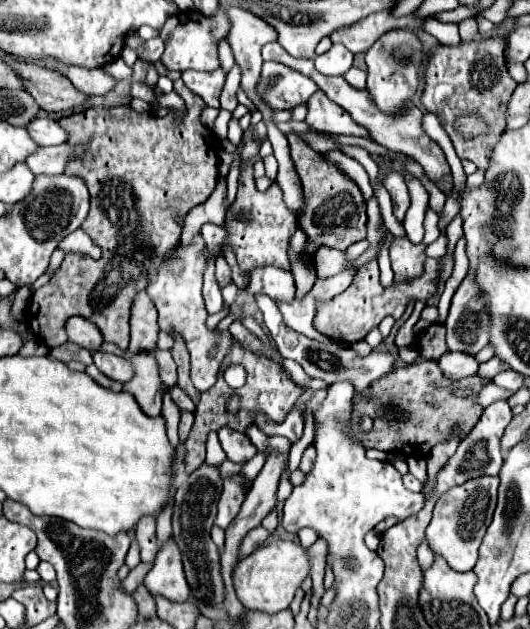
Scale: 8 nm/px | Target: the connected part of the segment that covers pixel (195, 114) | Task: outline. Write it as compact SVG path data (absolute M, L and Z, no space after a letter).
M183 79L175 81L175 91L187 103L187 113L183 115L183 119L179 119L173 111L167 113L165 117L157 117L153 113L139 115L129 105L91 107L87 111L73 113L69 117L59 119L61 127L69 131L67 143L85 145L87 141L85 155L69 163L67 173L81 177L89 189L91 211L81 227L87 231L93 243L101 247L103 253L101 259L97 261L81 253L65 255L61 267L49 279L49 283L37 289L35 295L31 297L31 305L29 305L31 327L33 331L41 333L41 339L49 349L59 347L67 341L65 323L69 317L79 315L99 327L105 343L115 343L119 349L125 351L129 347L129 317L131 317L131 305L135 295L149 285L149 279L157 277L157 271L165 261L167 253L179 245L181 227L175 221L175 217L185 215L195 205L207 201L207 197L215 189L219 177L219 169L217 169L219 157L215 149L217 137L209 127L201 123L201 111L205 109L205 101L193 91L189 91Z

